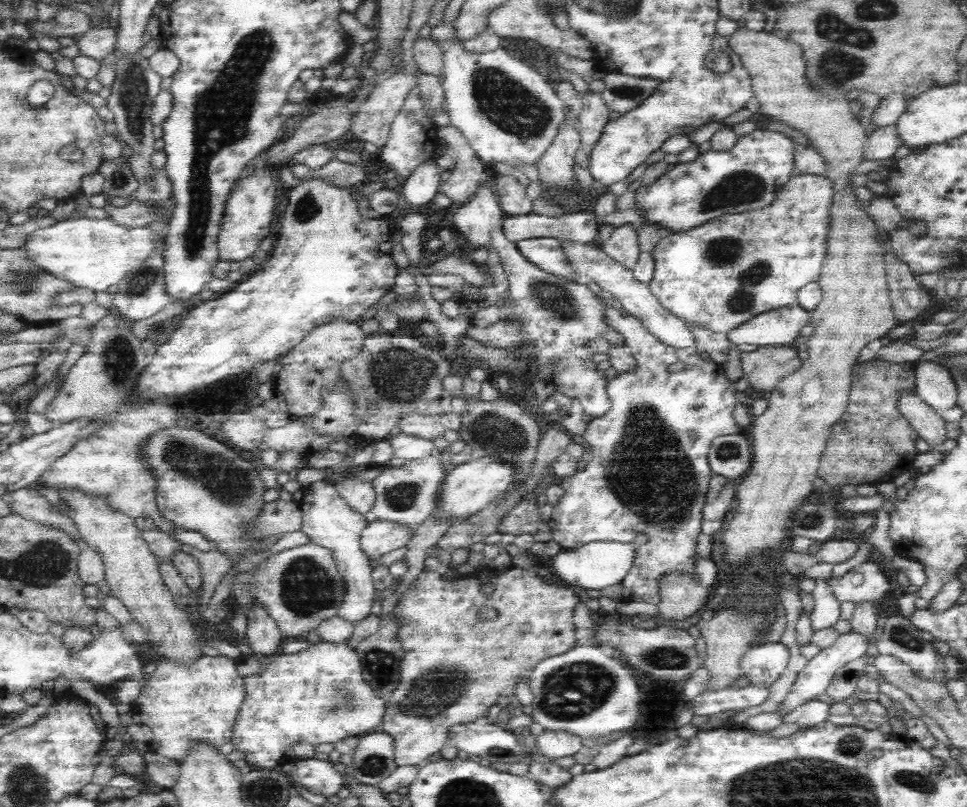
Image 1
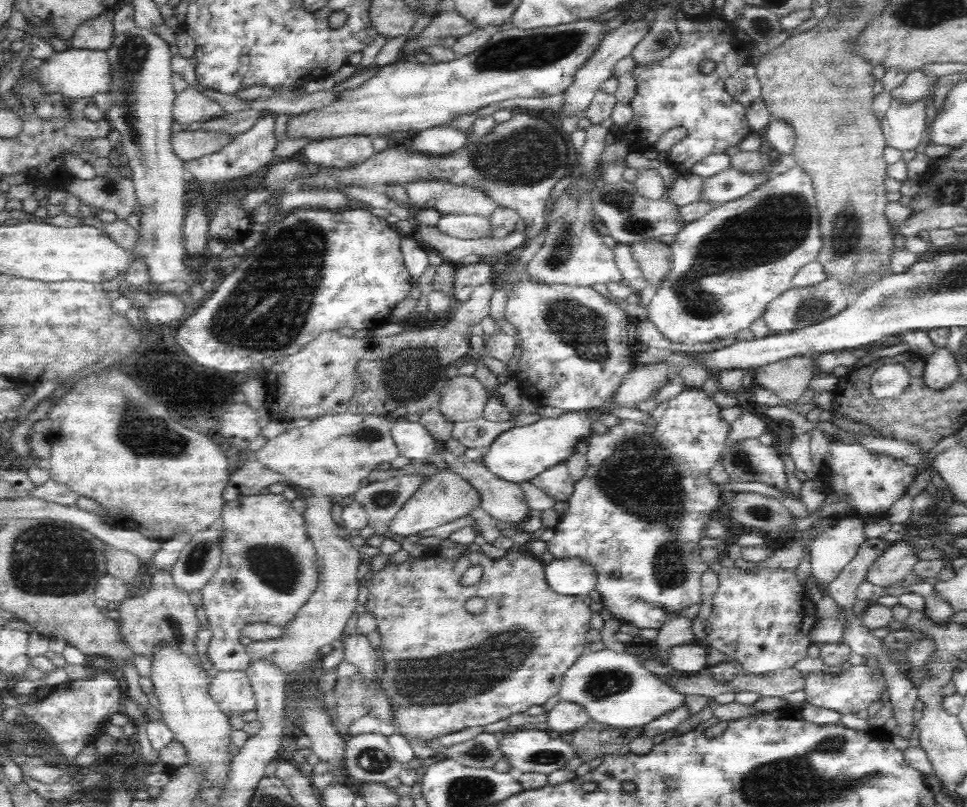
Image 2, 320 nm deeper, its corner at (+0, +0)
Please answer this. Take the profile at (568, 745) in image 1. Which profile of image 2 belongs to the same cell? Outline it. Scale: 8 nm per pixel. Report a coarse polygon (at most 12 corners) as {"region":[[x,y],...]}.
{"region":[[560,701],[548,716],[548,730],[562,734],[587,724],[582,705]]}

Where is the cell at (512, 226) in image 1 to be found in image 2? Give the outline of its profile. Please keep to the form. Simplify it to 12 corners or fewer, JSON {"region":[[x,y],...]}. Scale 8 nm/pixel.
{"region":[[442,215],[436,228],[461,240],[491,234],[489,218]]}

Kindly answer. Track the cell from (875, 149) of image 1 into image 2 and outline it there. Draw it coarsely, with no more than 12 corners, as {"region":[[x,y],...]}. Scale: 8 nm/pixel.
{"region":[[936,80],[920,100],[892,100],[881,120],[885,144],[914,150],[925,137]]}

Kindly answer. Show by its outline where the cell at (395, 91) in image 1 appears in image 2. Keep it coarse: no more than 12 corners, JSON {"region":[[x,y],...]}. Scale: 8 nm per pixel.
{"region":[[187,128],[172,133],[174,154],[185,162],[216,152],[232,137]]}

